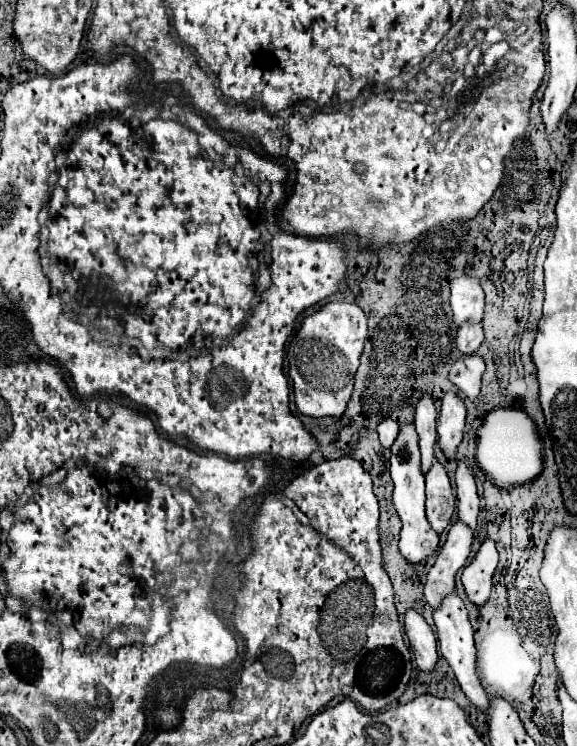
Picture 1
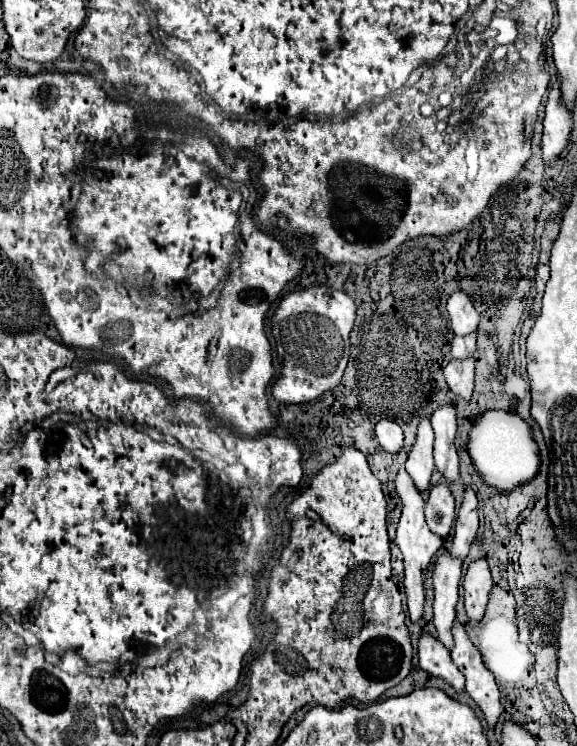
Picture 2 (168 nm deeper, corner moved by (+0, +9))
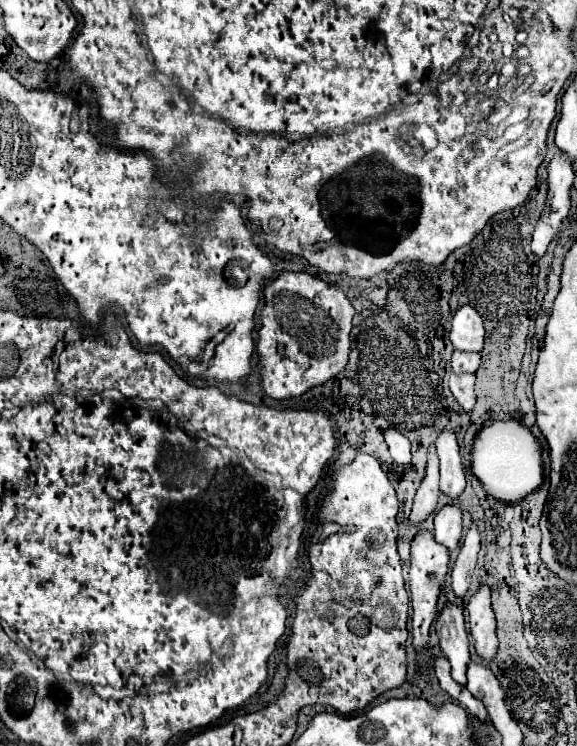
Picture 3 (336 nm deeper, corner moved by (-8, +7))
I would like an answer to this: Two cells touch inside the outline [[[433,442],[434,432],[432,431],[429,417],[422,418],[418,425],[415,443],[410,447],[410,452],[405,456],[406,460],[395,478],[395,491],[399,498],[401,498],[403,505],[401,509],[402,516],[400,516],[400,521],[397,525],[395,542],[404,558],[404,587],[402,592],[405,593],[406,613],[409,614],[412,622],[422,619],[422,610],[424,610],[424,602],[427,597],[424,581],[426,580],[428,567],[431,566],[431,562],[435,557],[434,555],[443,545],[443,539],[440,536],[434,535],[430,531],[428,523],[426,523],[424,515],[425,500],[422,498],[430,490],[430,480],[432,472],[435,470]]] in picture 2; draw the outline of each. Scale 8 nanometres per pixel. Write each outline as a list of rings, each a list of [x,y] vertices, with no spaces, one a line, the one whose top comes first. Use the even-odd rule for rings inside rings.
[[[429,417],[422,418],[417,429],[417,438],[410,447],[403,466],[416,490],[422,495],[429,492],[431,476],[435,470],[433,457],[434,432]]]
[[[402,465],[397,473],[395,491],[399,498],[401,498],[403,507],[401,509],[402,516],[400,516],[400,521],[397,525],[395,542],[404,558],[404,587],[402,592],[405,593],[406,613],[409,614],[412,622],[417,622],[422,619],[422,610],[424,610],[424,602],[427,597],[424,589],[424,581],[426,580],[428,567],[431,566],[436,552],[442,548],[443,539],[430,531],[424,515],[425,500],[422,498],[422,493],[419,493],[416,487],[414,487],[414,484],[411,483],[411,478],[407,475],[405,467]]]

